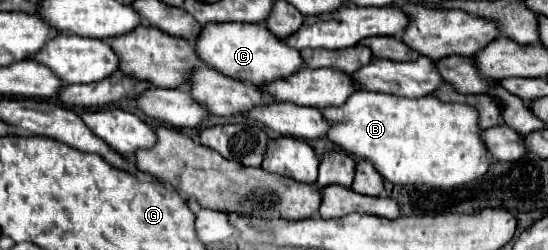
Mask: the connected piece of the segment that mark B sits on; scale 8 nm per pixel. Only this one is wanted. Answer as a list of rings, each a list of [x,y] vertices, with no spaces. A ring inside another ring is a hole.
[[[357,91],[349,95],[341,107],[325,107],[323,111],[325,121],[331,125],[327,137],[335,143],[341,151],[349,155],[359,155],[375,165],[375,169],[391,183],[397,185],[429,185],[429,187],[459,187],[471,183],[485,175],[489,169],[487,149],[481,143],[481,129],[477,127],[477,111],[473,107],[461,107],[455,103],[441,103],[433,97],[395,97],[385,93],[371,93],[371,91]]]

